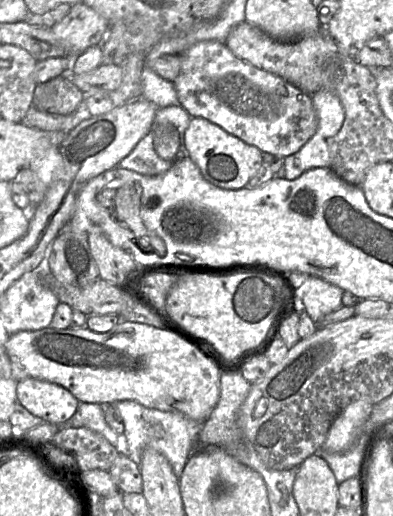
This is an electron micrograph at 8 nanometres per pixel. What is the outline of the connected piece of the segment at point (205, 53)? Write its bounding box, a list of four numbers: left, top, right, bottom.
[173,41,317,158]

